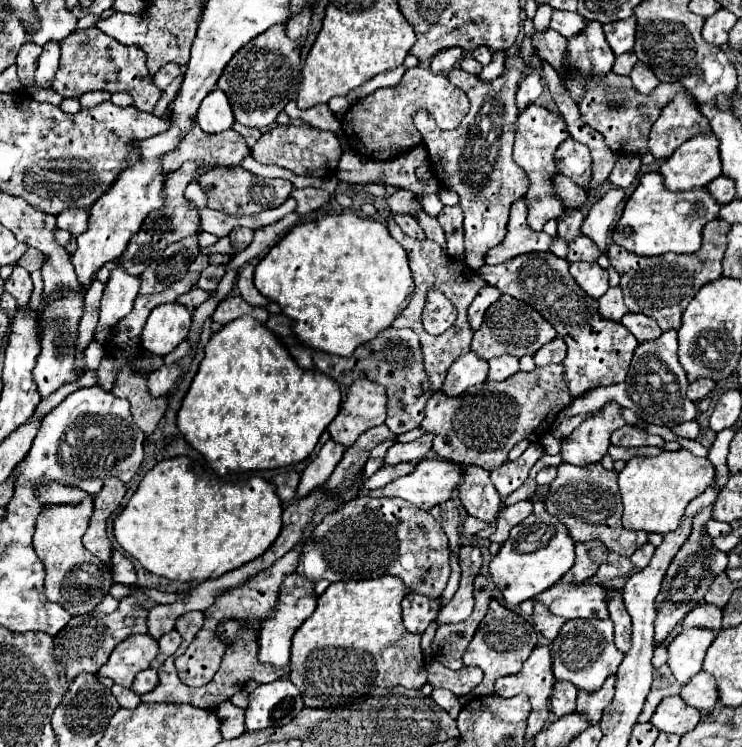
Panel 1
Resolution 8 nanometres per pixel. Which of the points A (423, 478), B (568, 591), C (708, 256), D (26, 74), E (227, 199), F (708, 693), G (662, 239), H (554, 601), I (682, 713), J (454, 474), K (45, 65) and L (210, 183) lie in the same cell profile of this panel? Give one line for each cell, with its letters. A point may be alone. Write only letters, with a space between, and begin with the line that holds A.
A J
B H
C
D
E L
F
G
I
K

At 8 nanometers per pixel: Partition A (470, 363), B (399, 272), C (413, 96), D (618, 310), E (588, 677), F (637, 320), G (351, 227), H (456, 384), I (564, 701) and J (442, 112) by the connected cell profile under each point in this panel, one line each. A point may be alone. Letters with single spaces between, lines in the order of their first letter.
A H
B G
C J
D
E
F
I

